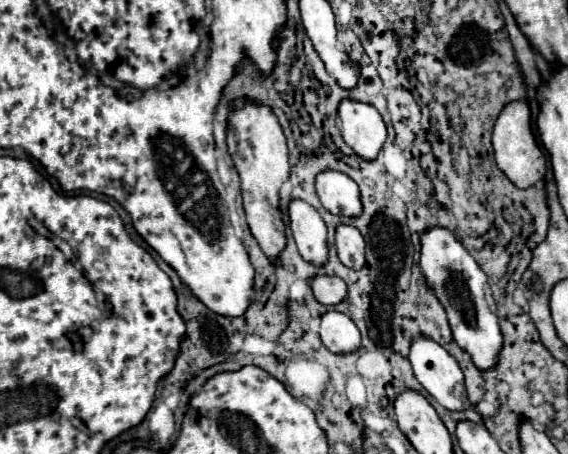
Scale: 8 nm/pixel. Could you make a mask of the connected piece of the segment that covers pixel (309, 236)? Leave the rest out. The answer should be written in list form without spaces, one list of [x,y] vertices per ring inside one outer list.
[[[291,201],[289,205],[291,233],[301,257],[311,265],[325,265],[329,259],[327,229],[321,215],[305,201]]]

